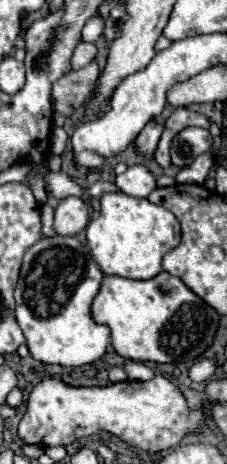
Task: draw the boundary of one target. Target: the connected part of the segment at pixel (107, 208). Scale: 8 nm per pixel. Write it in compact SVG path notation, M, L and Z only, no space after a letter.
M103 192L99 196L99 218L91 220L87 226L87 246L91 244L91 254L97 260L103 274L115 274L131 280L149 280L161 272L161 258L165 252L173 250L181 240L179 220L163 206L151 204L145 198L133 198L123 192Z

